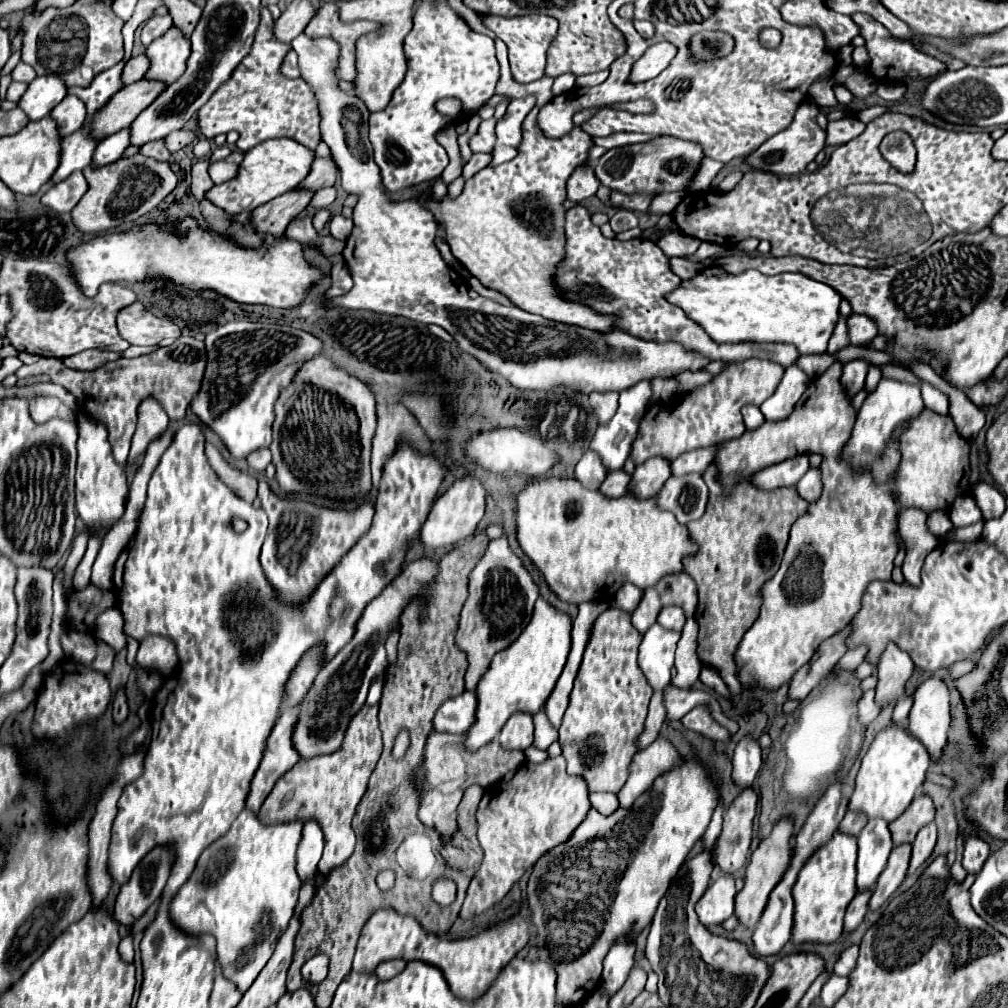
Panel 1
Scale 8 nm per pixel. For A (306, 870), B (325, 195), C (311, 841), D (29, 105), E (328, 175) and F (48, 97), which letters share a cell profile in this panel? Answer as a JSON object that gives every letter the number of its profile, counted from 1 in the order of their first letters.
{"A":1,"B":2,"C":1,"D":3,"E":4,"F":3}

